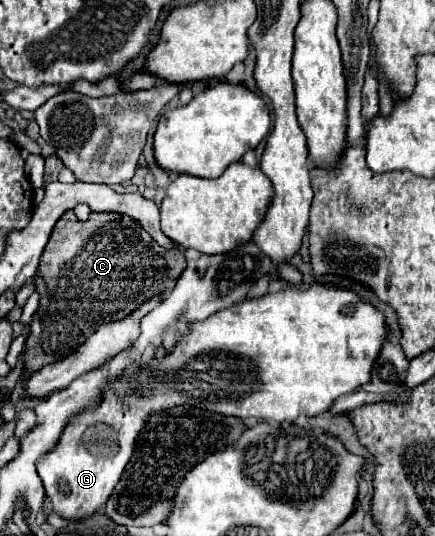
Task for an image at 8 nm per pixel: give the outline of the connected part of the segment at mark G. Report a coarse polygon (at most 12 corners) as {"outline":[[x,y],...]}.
{"outline":[[286,287],[194,321],[36,465],[96,513],[152,413],[292,423],[370,381],[384,315]]}

